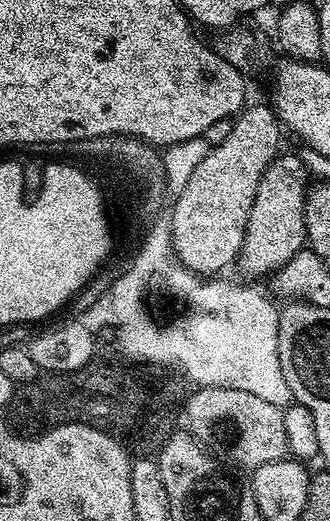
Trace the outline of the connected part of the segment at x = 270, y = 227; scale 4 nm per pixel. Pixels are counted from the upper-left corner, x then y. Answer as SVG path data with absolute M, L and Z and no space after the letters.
M285 152L277 157L276 176L265 176L258 183L252 209L249 210L244 242L236 259L236 268L248 278L269 277L305 245L307 215L298 212L298 208L282 208L282 182L294 182L294 194L300 194L300 198L307 198L306 164L300 157Z

